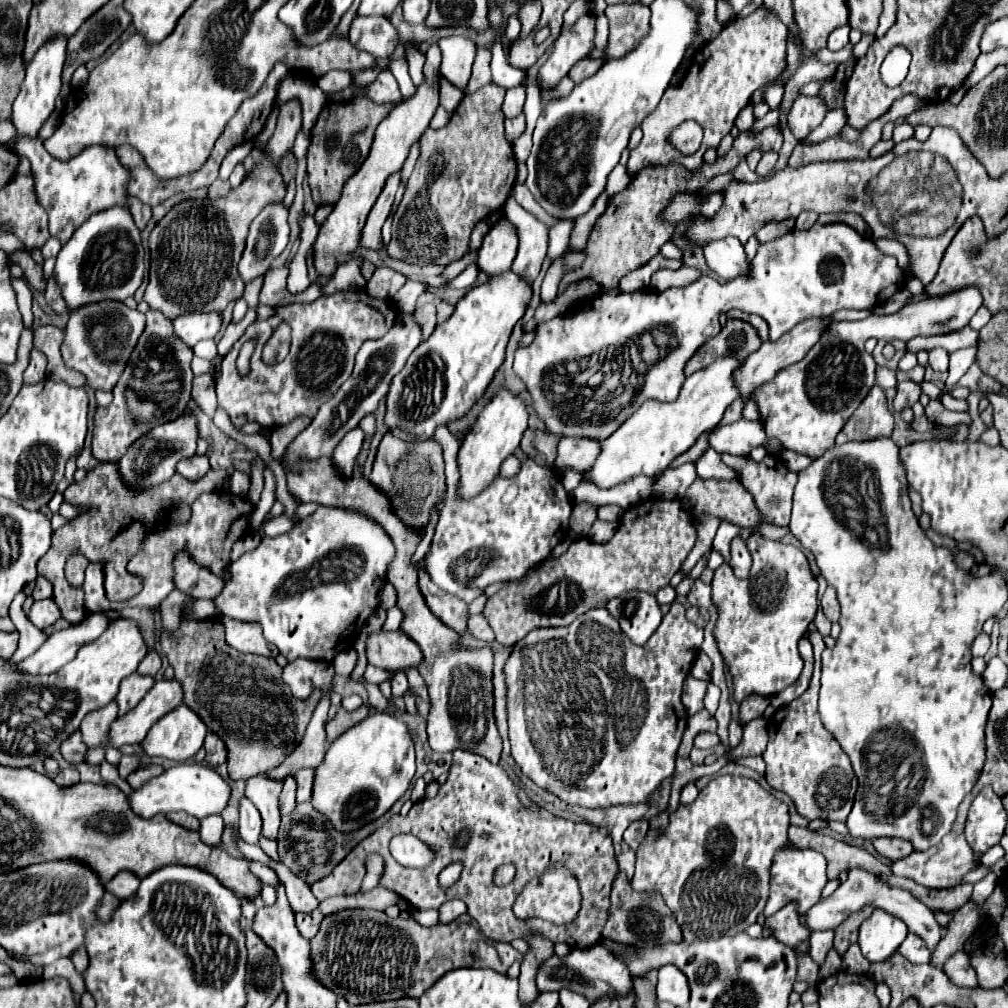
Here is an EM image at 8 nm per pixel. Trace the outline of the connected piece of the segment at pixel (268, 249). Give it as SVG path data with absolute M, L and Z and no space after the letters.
M267 205L251 223L247 245L239 261L239 275L245 283L261 277L269 271L273 259L281 255L289 241L287 209L279 205Z

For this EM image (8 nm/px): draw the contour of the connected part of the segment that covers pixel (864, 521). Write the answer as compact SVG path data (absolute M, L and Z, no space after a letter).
M871 439L871 441L849 441L845 445L835 445L827 449L819 459L815 459L807 469L799 471L799 481L793 495L793 515L789 523L791 533L807 547L821 569L825 581L837 589L841 603L841 633L835 647L826 648L822 653L821 691L819 691L819 713L827 731L835 735L843 751L853 763L853 771L859 779L859 789L855 795L855 805L847 817L847 827L853 837L877 839L877 837L899 837L913 843L915 851L925 851L937 845L953 827L957 819L957 809L961 801L975 787L979 771L985 763L985 723L991 709L991 693L983 685L983 679L971 671L971 643L981 633L983 623L995 617L1007 601L1007 583L1001 573L989 573L985 577L969 577L961 571L945 547L937 547L925 531L911 509L907 471L903 471L903 461L899 447L891 439Z

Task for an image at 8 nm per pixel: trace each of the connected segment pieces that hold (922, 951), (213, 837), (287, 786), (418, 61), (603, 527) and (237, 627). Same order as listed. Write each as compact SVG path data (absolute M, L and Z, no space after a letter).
M909 933L905 937L905 941L899 945L899 953L905 959L909 959L911 963L929 963L931 961L931 951L927 951L923 939L919 939L913 933Z
M209 815L205 819L201 819L201 829L199 835L203 839L203 843L211 843L211 845L221 845L221 835L223 835L223 819L219 815Z
M289 775L283 781L283 791L279 797L279 809L281 809L281 815L287 815L295 809L295 777L293 775Z
M411 45L407 49L407 63L409 63L409 75L413 79L415 85L423 83L423 63L425 63L425 55L417 49L417 45Z
M595 521L595 523L593 523L593 527L591 527L589 537L591 537L593 541L603 543L603 541L609 541L609 539L615 535L615 529L617 529L617 525L615 525L615 523L603 523L603 521Z
M221 617L221 623L225 625L225 637L231 647L235 647L241 653L257 653L257 655L271 655L275 657L279 651L275 651L275 645L267 643L261 635L261 629L257 623L245 623L229 617Z

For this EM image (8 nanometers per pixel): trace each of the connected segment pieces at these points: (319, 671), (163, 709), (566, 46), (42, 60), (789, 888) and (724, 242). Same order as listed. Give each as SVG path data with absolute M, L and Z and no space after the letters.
M295 659L283 667L283 681L291 687L297 699L307 699L313 691L331 683L335 671L331 663Z
M173 679L157 681L149 693L125 715L117 717L111 723L111 735L107 735L107 743L115 749L121 749L127 743L141 743L149 731L149 727L175 709L183 701L183 689Z
M585 15L573 29L563 31L555 41L553 55L541 67L543 75L551 79L567 75L571 65L591 51L593 35L595 35L595 15Z
M63 37L51 39L51 43L43 45L35 53L35 59L31 61L31 65L27 65L27 75L25 75L21 91L13 103L13 115L11 115L11 121L17 129L17 137L5 143L7 149L17 153L17 139L23 135L37 137L39 129L43 127L47 117L53 113L55 99L59 97L59 91L61 91L61 71L63 71L63 63L65 63L65 45L67 45L67 39L63 39Z
M783 849L775 855L773 867L771 867L771 893L765 907L765 917L769 919L775 915L783 905L787 905L791 899L797 901L797 912L803 916L809 907L813 907L819 901L819 895L827 883L826 859L811 849Z
M735 237L711 241L703 247L703 253L709 269L713 269L725 281L751 273L751 261L747 259L745 247Z

